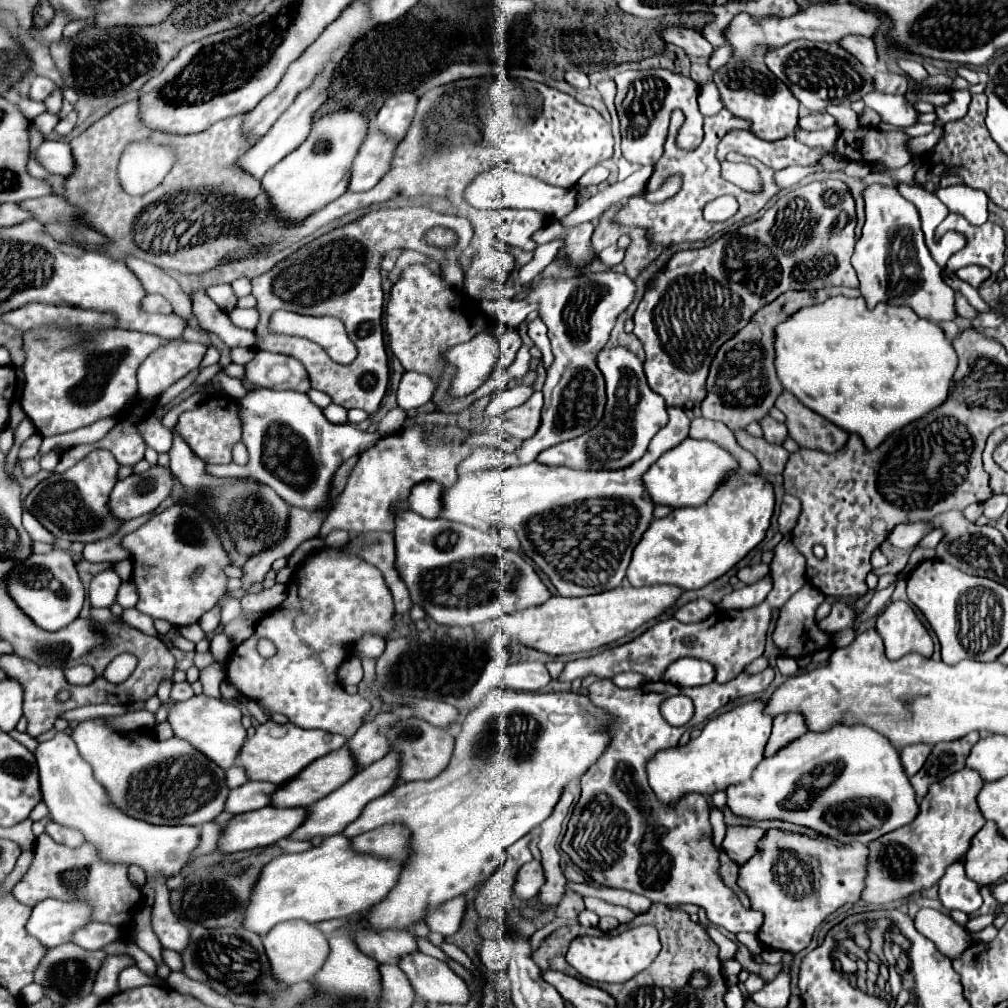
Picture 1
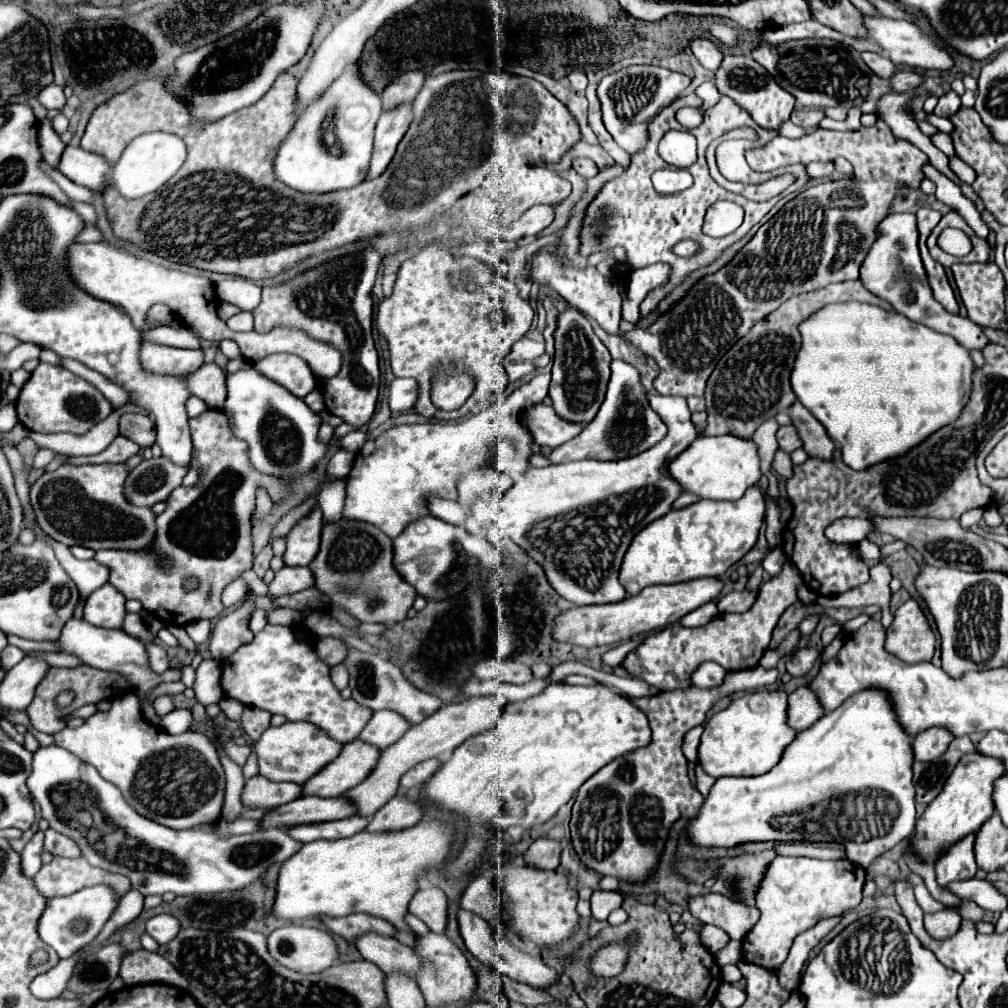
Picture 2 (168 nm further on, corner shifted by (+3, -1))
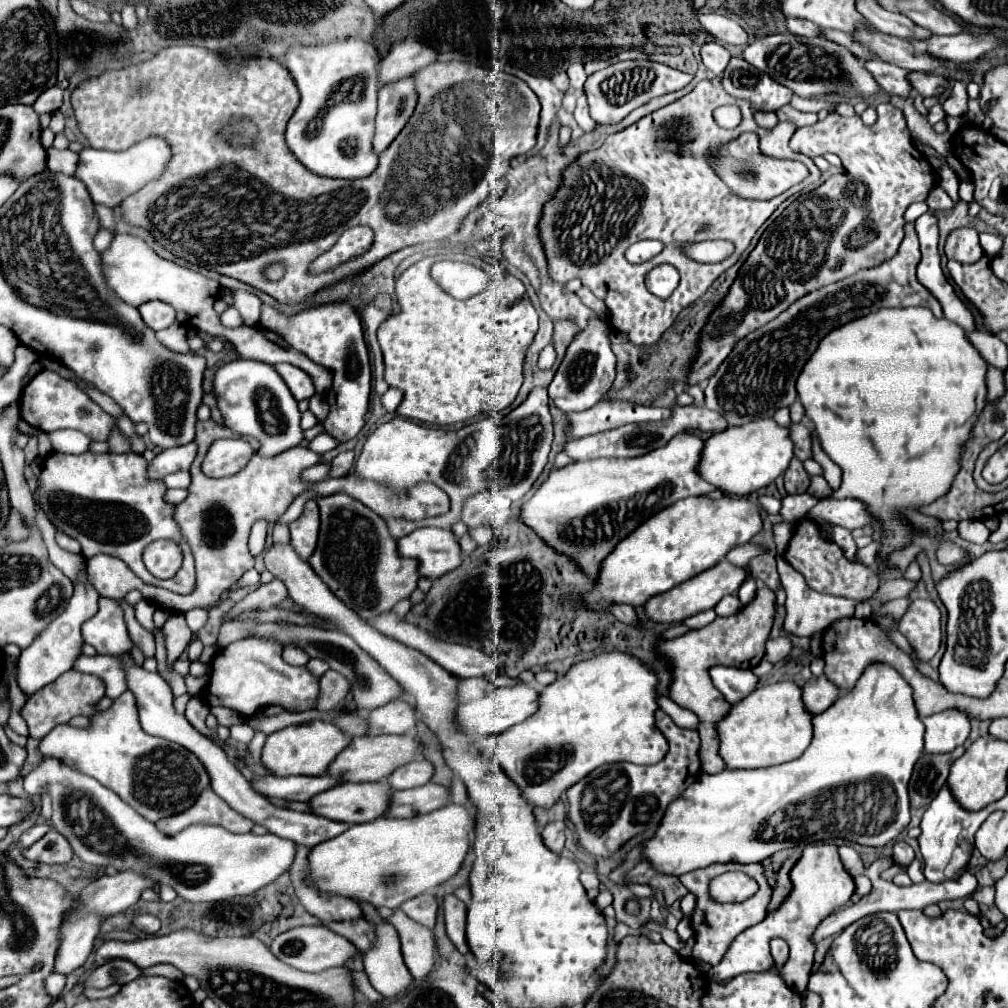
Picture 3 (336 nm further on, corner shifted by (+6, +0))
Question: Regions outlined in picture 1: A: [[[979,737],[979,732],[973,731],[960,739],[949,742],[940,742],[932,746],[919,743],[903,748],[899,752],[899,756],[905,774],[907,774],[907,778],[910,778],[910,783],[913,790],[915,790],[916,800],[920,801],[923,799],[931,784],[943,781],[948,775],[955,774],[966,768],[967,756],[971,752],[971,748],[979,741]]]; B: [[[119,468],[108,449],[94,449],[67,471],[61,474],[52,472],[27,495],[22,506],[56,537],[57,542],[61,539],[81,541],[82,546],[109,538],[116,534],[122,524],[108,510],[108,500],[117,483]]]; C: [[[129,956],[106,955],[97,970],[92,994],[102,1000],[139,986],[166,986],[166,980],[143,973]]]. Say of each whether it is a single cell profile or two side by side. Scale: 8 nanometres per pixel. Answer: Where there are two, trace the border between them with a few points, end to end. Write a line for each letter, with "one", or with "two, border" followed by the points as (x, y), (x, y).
A: two, border (932, 746), (922, 766), (910, 778)
B: one
C: two, border (134, 965), (126, 966), (118, 973), (116, 982), (119, 991)

